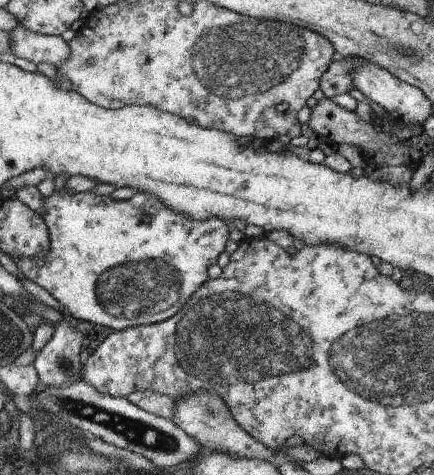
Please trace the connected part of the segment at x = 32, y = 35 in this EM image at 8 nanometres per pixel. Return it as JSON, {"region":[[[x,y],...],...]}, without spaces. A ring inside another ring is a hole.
{"region":[[[14,27],[4,32],[10,39],[10,52],[12,56],[37,63],[51,63],[57,65],[68,58],[68,47],[60,36],[43,35],[25,28]]]}

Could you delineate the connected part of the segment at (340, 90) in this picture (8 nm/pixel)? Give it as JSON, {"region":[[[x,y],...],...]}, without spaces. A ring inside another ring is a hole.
{"region":[[[358,57],[333,58],[329,62],[327,70],[320,77],[318,83],[318,89],[323,93],[324,97],[329,99],[332,96],[347,93],[348,90],[353,89],[348,73],[358,60]]]}

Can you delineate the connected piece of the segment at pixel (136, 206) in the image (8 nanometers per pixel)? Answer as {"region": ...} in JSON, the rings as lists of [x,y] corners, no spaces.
{"region":[[[64,187],[53,191],[51,196],[42,197],[42,220],[48,231],[49,251],[42,257],[17,257],[13,262],[23,276],[46,290],[57,302],[61,303],[70,316],[93,325],[106,326],[112,331],[120,331],[129,327],[149,325],[168,320],[174,316],[197,290],[208,280],[207,269],[216,262],[217,256],[224,250],[228,238],[226,222],[209,216],[205,219],[187,220],[185,215],[170,211],[167,206],[155,196],[143,192],[135,194],[129,200],[113,200],[109,196],[97,196],[91,191],[71,194]]]}

